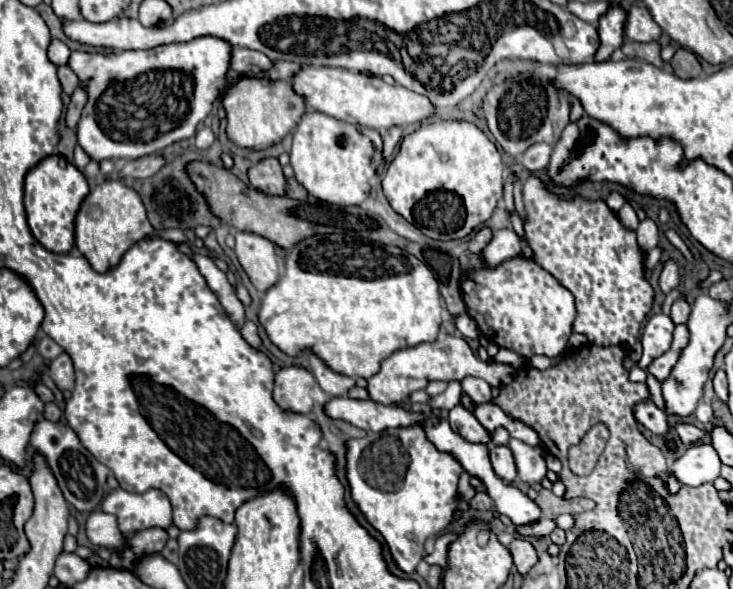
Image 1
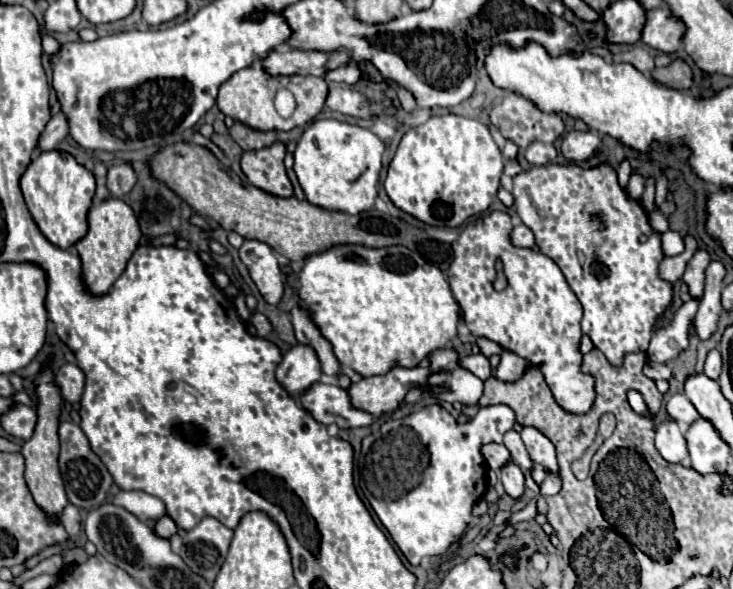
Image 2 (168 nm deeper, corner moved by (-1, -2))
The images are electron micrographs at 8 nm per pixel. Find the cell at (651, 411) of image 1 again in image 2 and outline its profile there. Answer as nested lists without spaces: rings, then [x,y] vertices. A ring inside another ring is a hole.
[[[674,420],[656,426],[656,450],[670,464],[684,464],[688,460],[686,440]]]

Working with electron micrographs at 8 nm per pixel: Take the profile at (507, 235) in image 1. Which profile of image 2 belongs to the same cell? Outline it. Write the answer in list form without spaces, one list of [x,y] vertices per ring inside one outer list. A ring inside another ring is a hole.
[[[520,224],[520,226],[516,226],[516,228],[512,230],[510,240],[512,240],[512,244],[518,246],[518,248],[534,248],[534,246],[536,246],[536,244],[534,244],[534,234],[532,234],[524,224]]]

